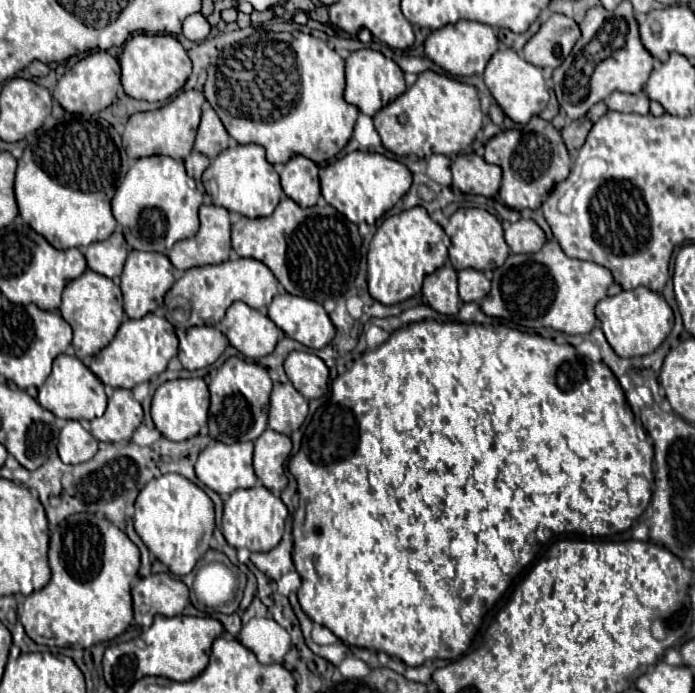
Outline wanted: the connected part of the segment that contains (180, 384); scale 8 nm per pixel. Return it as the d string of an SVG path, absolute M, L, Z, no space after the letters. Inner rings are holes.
M179 378L163 382L151 402L151 416L157 430L169 440L187 440L197 436L207 426L207 410L209 410L209 388L203 378Z

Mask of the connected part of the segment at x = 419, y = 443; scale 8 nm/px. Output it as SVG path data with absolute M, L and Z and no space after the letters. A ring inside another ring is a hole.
M421 320L421 322L413 322L401 330L395 330L391 334L391 338L381 344L375 350L367 350L361 354L359 360L353 362L353 366L337 376L331 382L331 398L325 406L325 410L319 410L319 416L313 416L311 422L307 424L307 430L303 434L303 442L299 452L289 460L287 468L289 472L295 476L297 480L297 490L299 490L299 508L293 514L293 562L295 562L295 570L301 574L303 584L297 592L299 596L299 604L303 608L303 612L317 624L329 628L341 642L345 642L347 646L361 646L367 650L375 650L375 652L385 652L393 658L403 660L407 666L419 666L425 660L433 660L433 658L443 658L443 660L453 660L459 658L471 644L475 632L481 626L481 620L485 616L487 610L491 610L497 600L507 592L507 588L513 584L515 576L519 576L537 556L539 552L539 540L535 538L537 528L549 528L549 534L561 534L561 532L579 532L583 536L609 536L615 532L623 532L627 528L631 528L631 524L645 512L645 508L649 506L652 497L652 485L654 482L653 465L653 445L648 440L649 436L644 430L640 420L631 412L631 406L627 404L625 392L619 386L615 374L603 364L603 362L591 362L587 356L579 356L577 350L571 344L557 344L555 340L543 338L539 334L525 334L519 330L511 330L511 328L499 324L494 327L492 325L483 324L465 324L465 322L437 322L437 320Z

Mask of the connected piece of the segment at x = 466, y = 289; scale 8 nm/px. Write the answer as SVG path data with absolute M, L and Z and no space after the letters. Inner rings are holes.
M473 268L459 270L459 296L463 302L481 302L489 290L491 282L483 272L475 272Z

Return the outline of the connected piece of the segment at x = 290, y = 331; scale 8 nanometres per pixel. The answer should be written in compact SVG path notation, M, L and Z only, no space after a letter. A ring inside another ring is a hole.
M277 294L269 304L269 318L293 340L307 348L323 348L335 336L335 326L321 304L309 298Z

